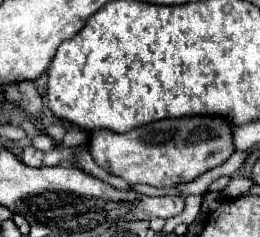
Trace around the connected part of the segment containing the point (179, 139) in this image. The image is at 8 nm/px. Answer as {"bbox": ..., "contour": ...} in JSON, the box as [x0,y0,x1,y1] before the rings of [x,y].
{"bbox":[89,118,235,188],"contour":[[[173,118],[125,134],[95,130],[89,136],[89,152],[101,168],[113,176],[121,176],[129,184],[149,184],[157,188],[179,186],[223,164],[233,154],[233,130],[235,128],[223,118]]]}

